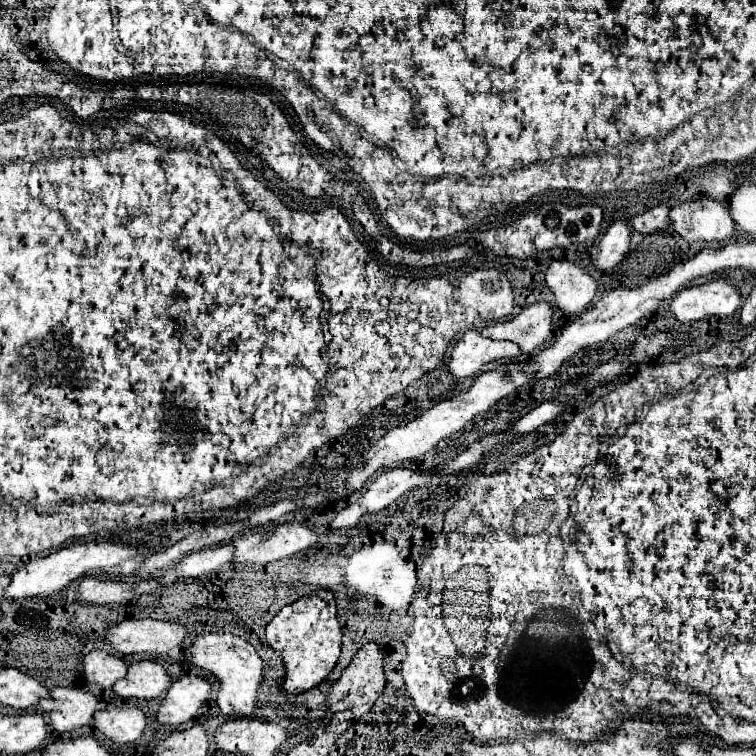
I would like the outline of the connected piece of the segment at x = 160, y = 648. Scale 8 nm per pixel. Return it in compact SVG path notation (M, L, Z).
M125 619L107 631L107 639L119 653L165 653L183 645L187 629L155 619Z

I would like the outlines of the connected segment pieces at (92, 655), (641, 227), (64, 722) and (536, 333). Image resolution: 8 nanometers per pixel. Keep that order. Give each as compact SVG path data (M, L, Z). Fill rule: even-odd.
M93 649L83 659L83 673L87 683L99 685L103 689L111 687L117 679L125 677L125 669L127 665L121 657L111 655L103 649Z
M653 207L653 209L645 211L643 215L633 217L627 225L641 235L649 235L649 233L655 233L669 225L667 213L669 213L669 207Z
M65 687L51 689L49 699L41 699L37 703L37 709L49 715L51 725L57 733L89 725L93 721L93 713L97 707L99 701L95 695L83 689L65 689Z
M539 301L525 307L519 315L511 317L509 321L485 327L479 333L489 339L513 341L515 345L519 345L521 353L533 353L549 337L551 319L553 319L551 305L545 301Z

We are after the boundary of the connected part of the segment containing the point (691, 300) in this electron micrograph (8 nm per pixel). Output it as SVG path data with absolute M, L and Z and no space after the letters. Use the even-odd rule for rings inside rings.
M715 279L703 285L685 287L669 305L677 323L693 323L707 317L731 317L741 305L739 291L725 279Z

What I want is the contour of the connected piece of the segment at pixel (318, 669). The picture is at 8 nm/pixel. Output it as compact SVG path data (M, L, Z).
M323 589L313 595L307 595L291 605L285 605L269 623L267 623L267 645L279 651L285 665L285 677L279 685L285 695L301 695L317 687L335 667L341 653L341 625L335 613L333 593Z

